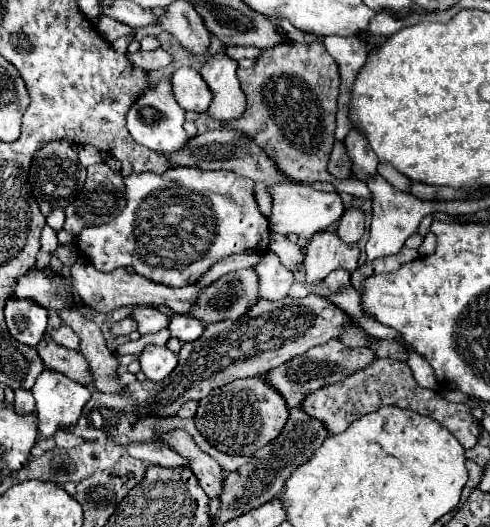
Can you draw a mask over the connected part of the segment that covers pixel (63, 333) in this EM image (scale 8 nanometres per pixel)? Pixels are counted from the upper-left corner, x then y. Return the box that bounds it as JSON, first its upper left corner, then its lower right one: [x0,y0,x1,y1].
[49,327,79,349]

